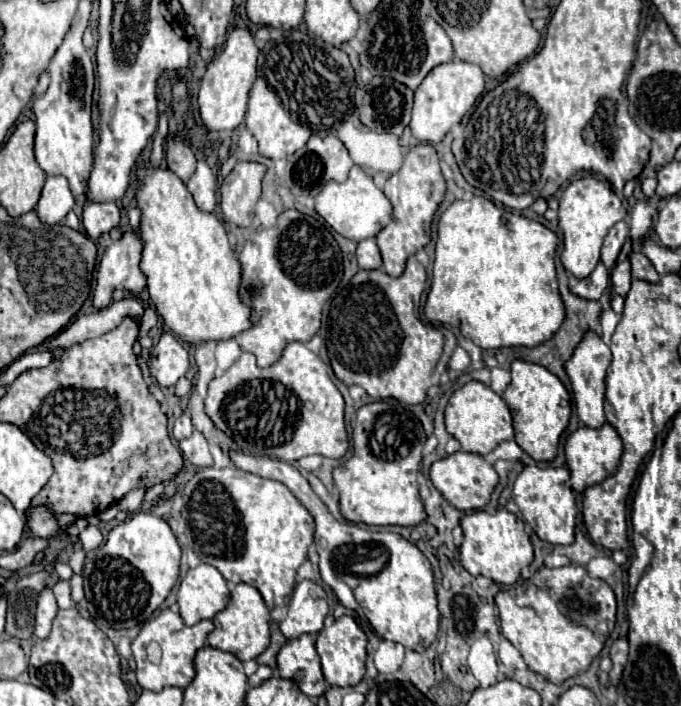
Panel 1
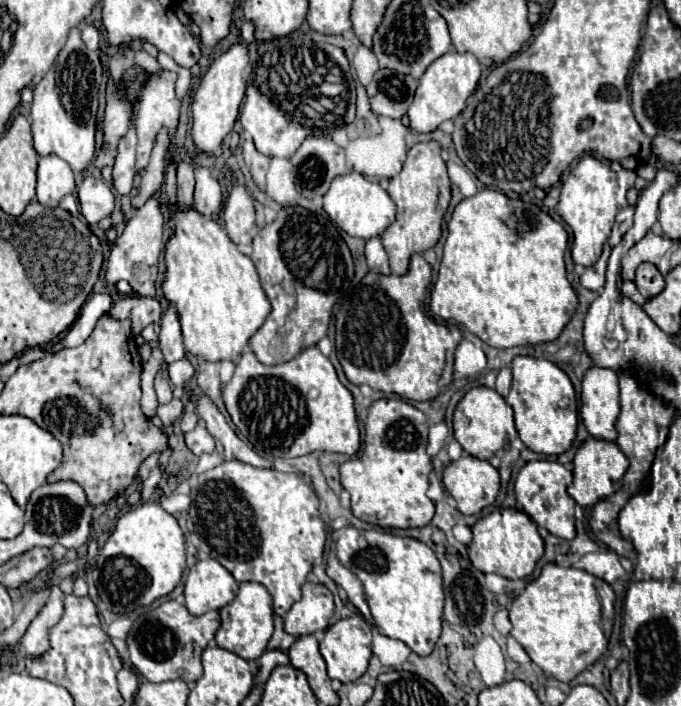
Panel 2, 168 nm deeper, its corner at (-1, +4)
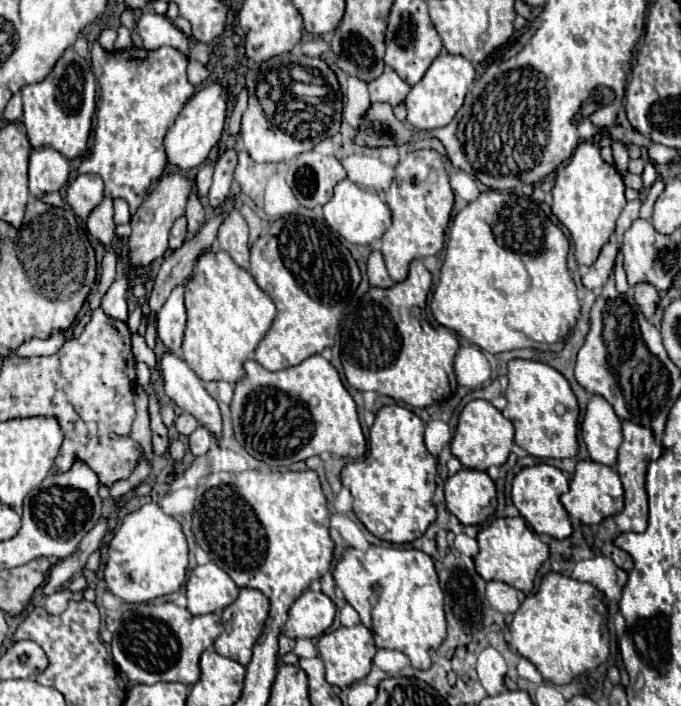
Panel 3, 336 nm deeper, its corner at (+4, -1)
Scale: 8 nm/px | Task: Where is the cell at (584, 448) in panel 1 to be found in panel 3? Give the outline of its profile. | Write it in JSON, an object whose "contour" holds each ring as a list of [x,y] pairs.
{"contour":[[[579,461],[573,473],[573,479],[569,483],[569,493],[561,497],[563,507],[571,517],[581,519],[585,525],[597,525],[607,515],[619,513],[623,509],[623,485],[619,479],[619,473],[603,463],[597,461]]]}

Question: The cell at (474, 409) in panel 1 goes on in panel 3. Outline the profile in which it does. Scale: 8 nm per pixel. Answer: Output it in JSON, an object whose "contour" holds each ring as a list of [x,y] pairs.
{"contour":[[[485,399],[469,401],[457,421],[457,431],[451,441],[451,453],[463,463],[467,469],[487,471],[491,465],[503,465],[509,457],[513,445],[513,425],[509,419],[503,417],[499,409],[495,409]]]}

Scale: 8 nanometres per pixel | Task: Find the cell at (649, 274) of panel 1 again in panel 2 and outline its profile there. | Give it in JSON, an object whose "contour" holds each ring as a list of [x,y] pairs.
{"contour":[[[640,264],[636,270],[634,282],[646,300],[654,298],[656,294],[660,294],[664,290],[664,276],[652,264]]]}

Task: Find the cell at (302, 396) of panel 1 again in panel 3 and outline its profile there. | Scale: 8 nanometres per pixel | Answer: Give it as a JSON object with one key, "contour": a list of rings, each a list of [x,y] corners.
{"contour":[[[311,355],[295,367],[275,373],[263,369],[257,361],[247,361],[243,367],[245,377],[235,383],[231,415],[235,439],[251,457],[271,467],[289,467],[321,453],[353,459],[365,455],[355,401],[345,391],[337,369],[321,355]]]}

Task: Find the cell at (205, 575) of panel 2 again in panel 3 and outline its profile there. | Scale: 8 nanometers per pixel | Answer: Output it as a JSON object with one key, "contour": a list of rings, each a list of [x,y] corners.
{"contour":[[[215,563],[195,567],[187,579],[187,609],[191,615],[219,613],[237,599],[239,587]]]}

